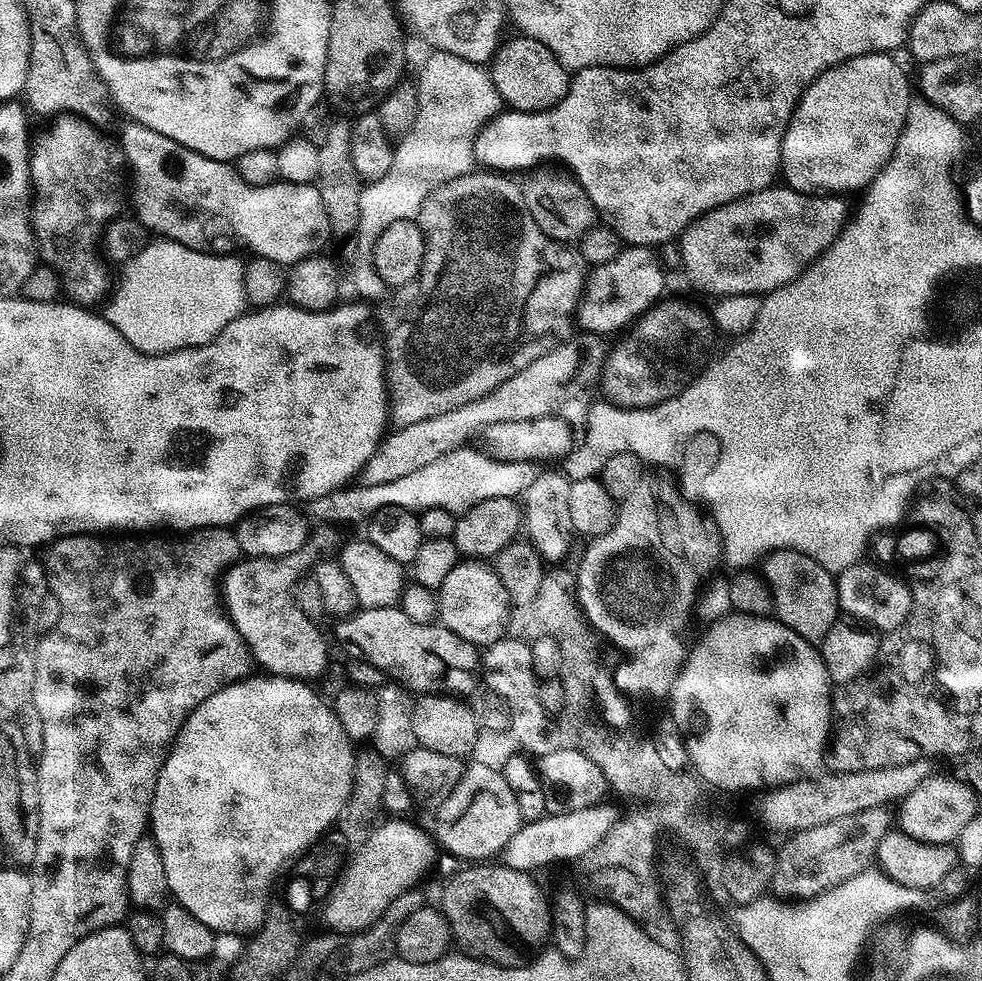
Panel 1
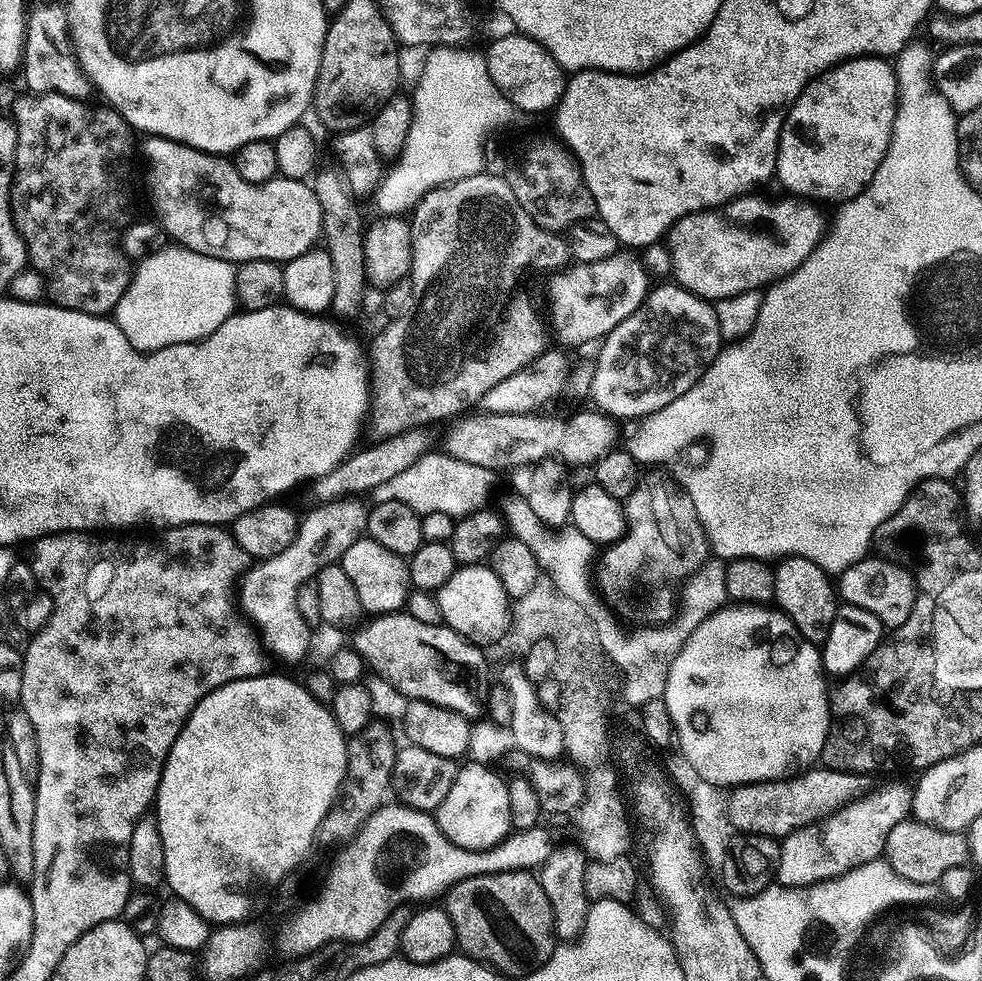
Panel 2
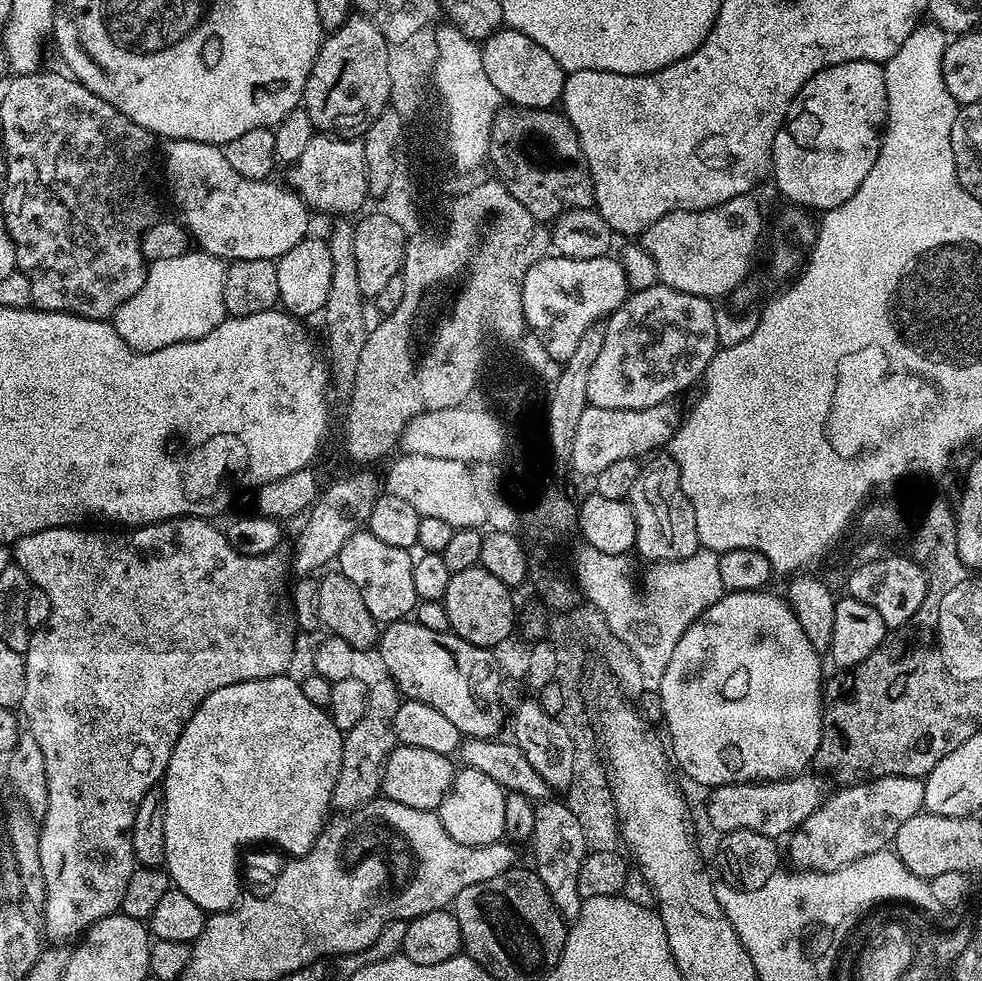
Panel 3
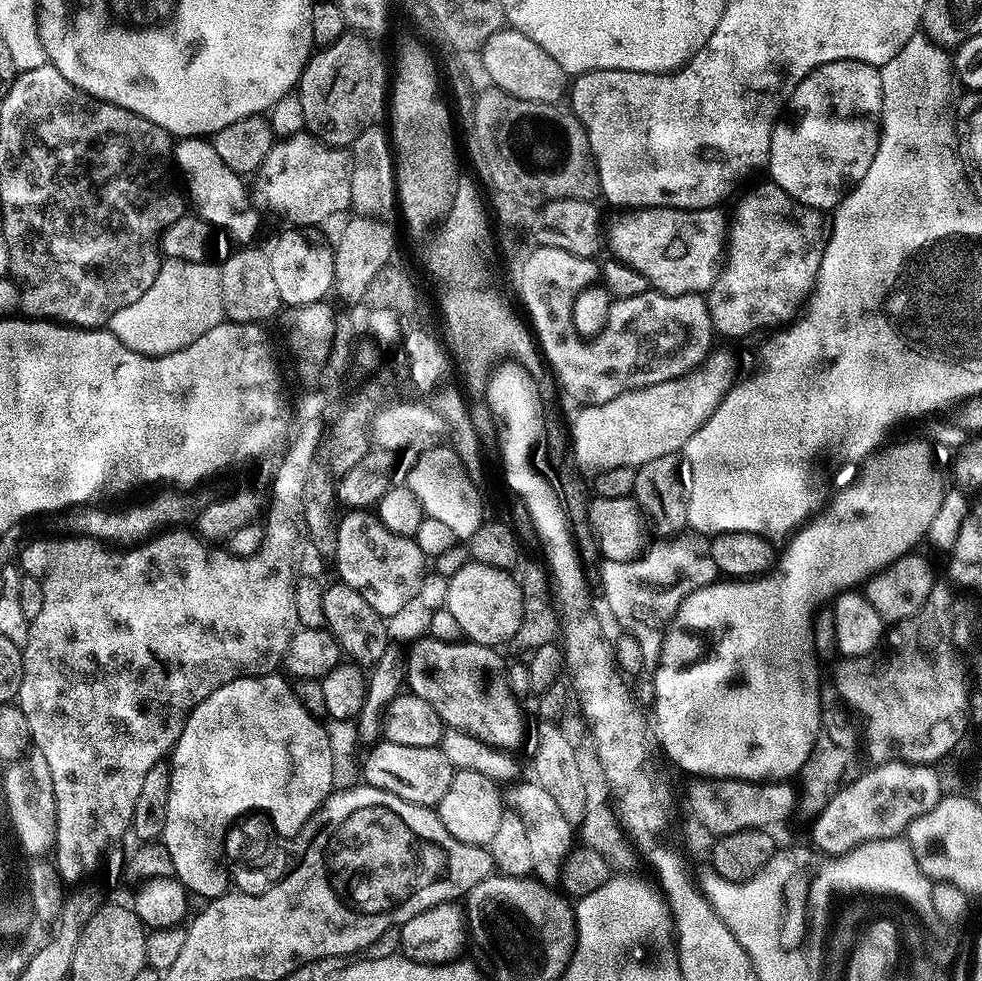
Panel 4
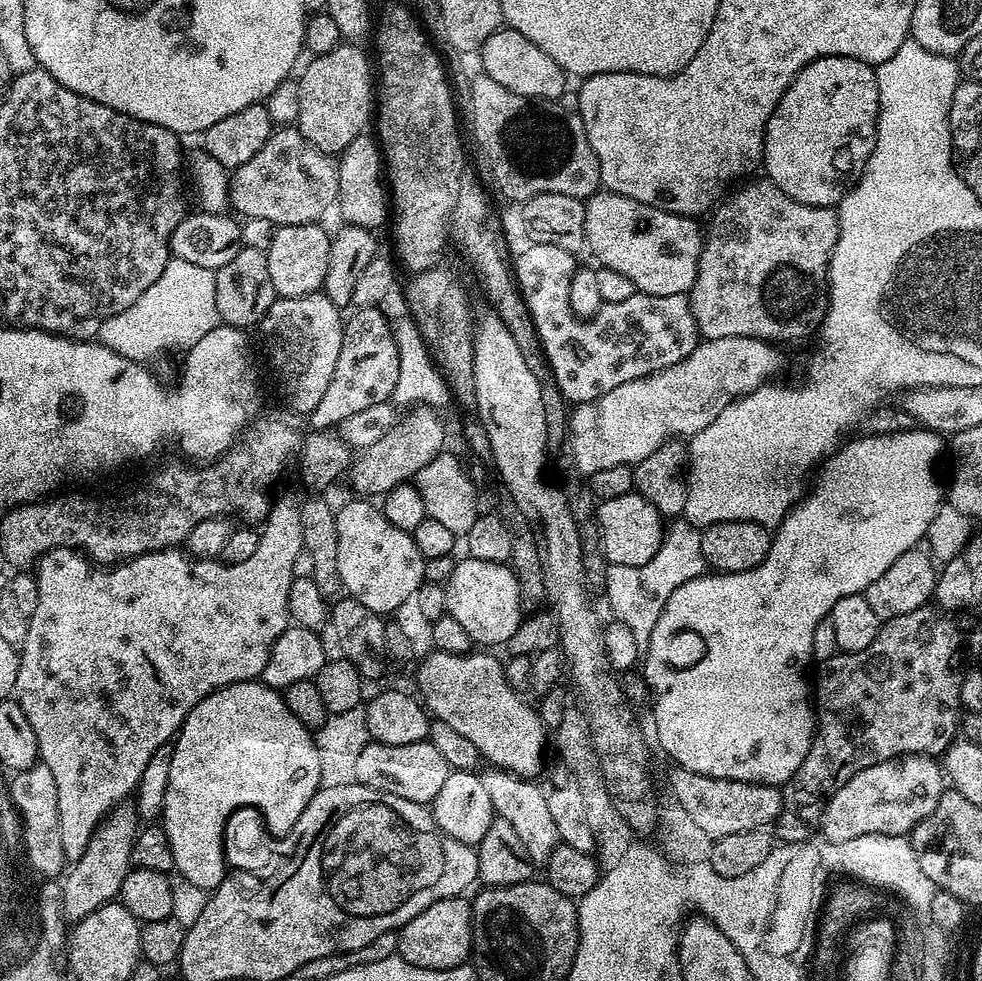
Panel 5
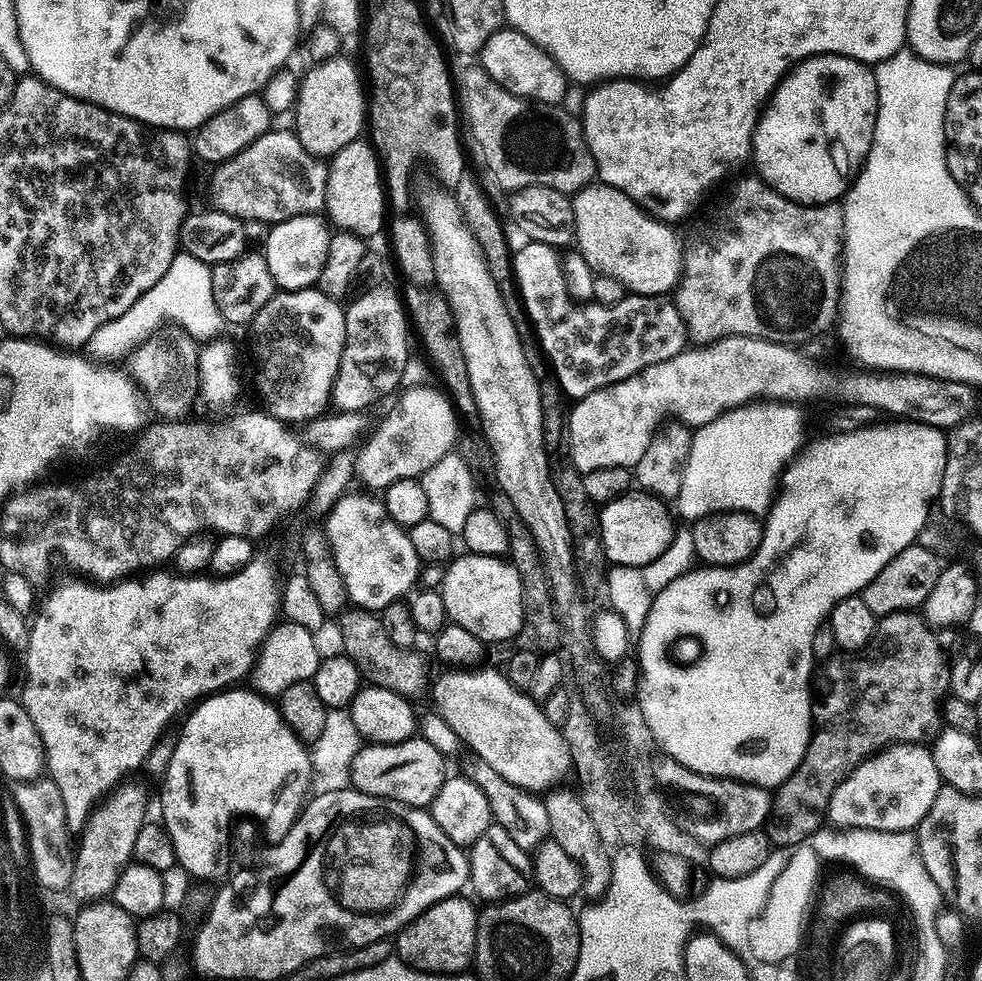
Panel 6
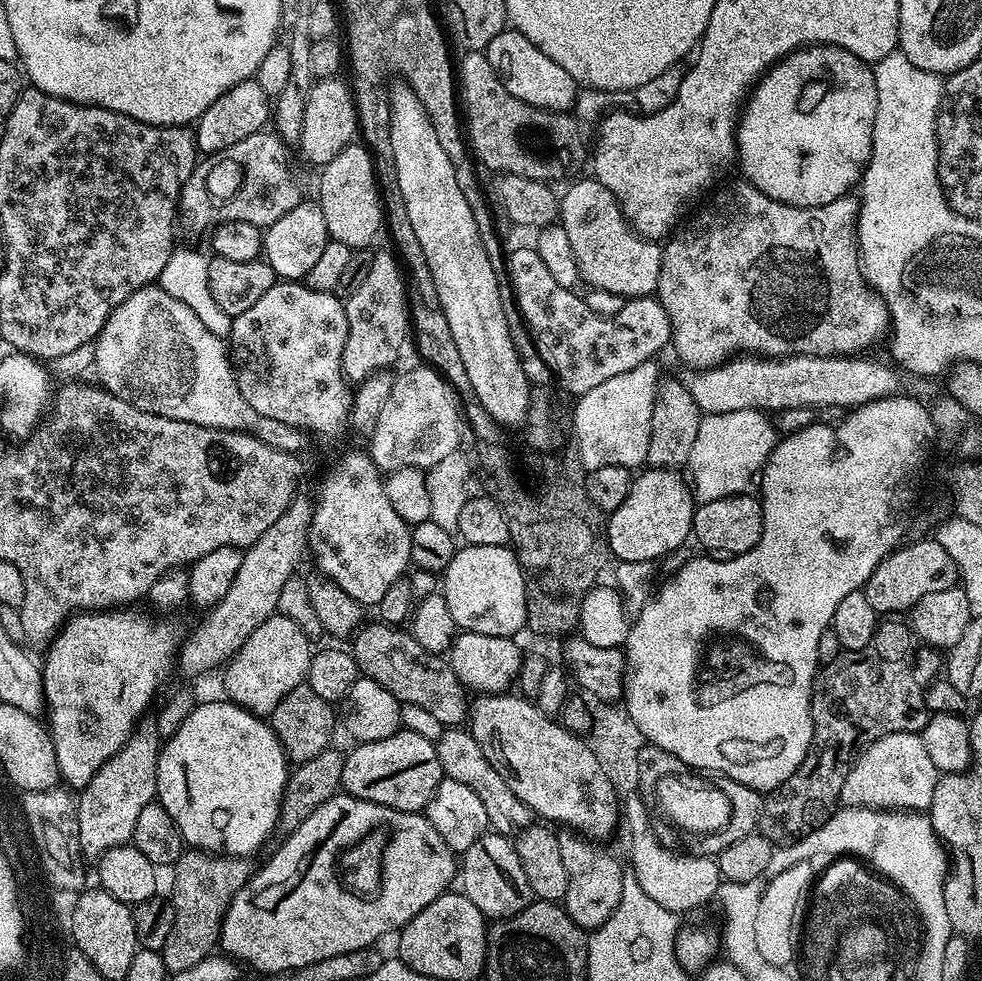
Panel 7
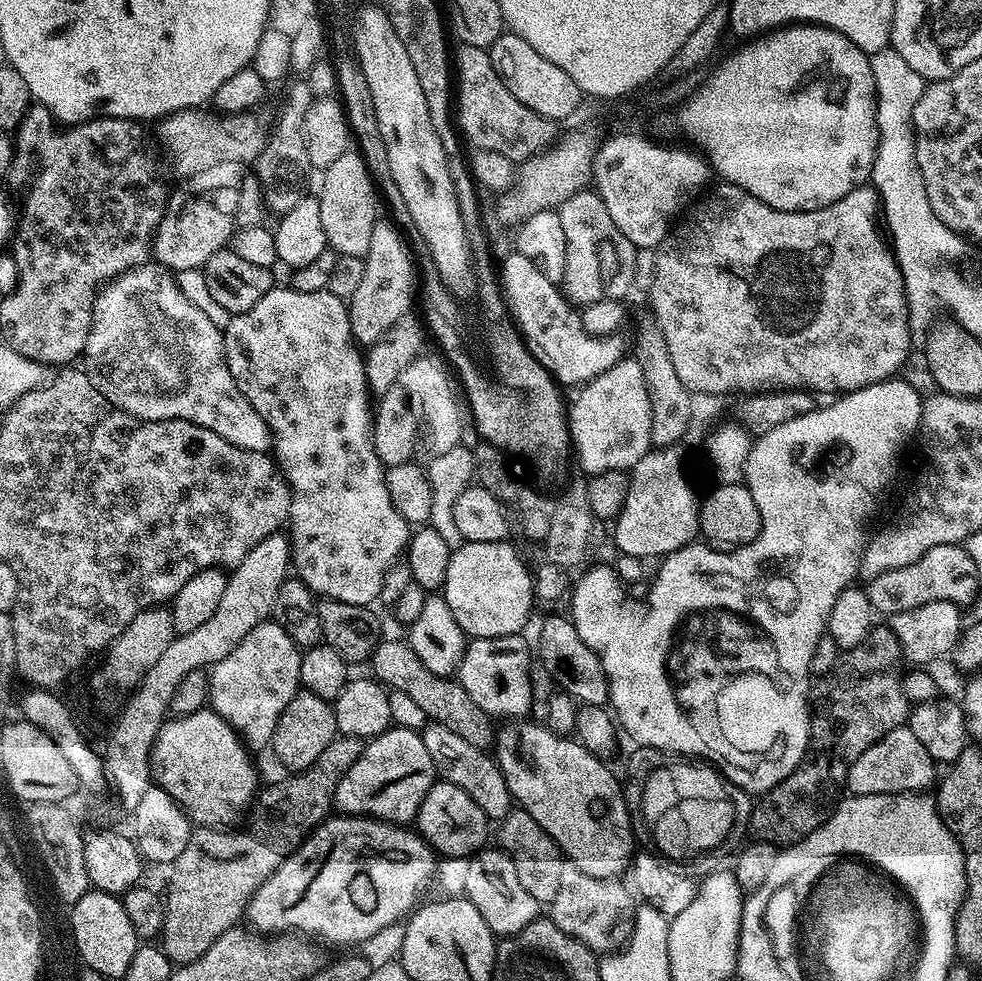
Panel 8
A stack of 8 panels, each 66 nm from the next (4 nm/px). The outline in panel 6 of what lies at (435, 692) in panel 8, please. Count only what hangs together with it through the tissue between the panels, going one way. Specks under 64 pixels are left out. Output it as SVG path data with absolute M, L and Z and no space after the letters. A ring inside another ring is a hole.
M352 610L343 617L343 620L344 625L340 628L340 640L344 643L343 655L354 661L361 677L369 685L389 688L399 696L409 698L417 698L416 696L422 695L424 688L426 692L430 684L427 662L416 653L415 647L403 648L395 645L387 636L386 630L383 629L383 622L379 615L367 610Z

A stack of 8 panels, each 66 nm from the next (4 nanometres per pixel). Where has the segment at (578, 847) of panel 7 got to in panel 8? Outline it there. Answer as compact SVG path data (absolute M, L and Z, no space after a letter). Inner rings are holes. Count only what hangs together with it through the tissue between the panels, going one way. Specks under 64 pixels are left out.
M575 866L562 870L562 886L558 886L558 895L550 905L550 918L554 924L597 954L605 953L615 945L612 943L616 940L616 927L624 919L627 921L633 912L634 900L626 892L622 879L586 874Z

